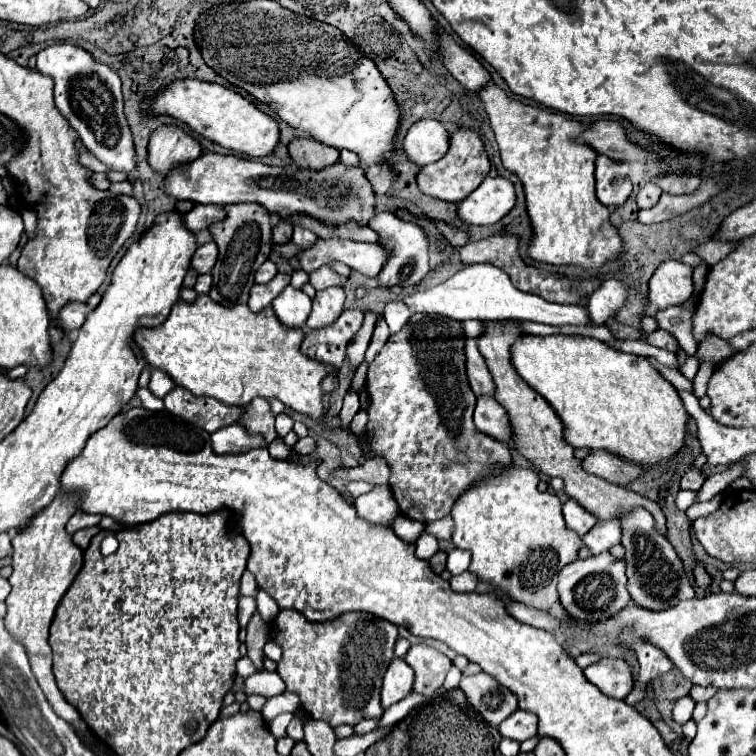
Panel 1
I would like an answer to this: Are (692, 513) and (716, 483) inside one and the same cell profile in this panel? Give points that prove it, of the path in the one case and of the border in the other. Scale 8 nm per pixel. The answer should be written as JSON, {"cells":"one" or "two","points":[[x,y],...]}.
{"cells":"two","points":[[695,502],[710,501],[717,495],[724,494]]}

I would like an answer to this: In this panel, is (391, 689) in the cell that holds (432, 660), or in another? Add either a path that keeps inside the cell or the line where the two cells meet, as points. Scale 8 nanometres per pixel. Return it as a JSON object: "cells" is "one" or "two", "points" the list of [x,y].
{"cells":"two","points":[[404,658],[404,661],[408,665],[410,665],[410,667],[412,667],[412,669],[414,670],[413,691]]}

